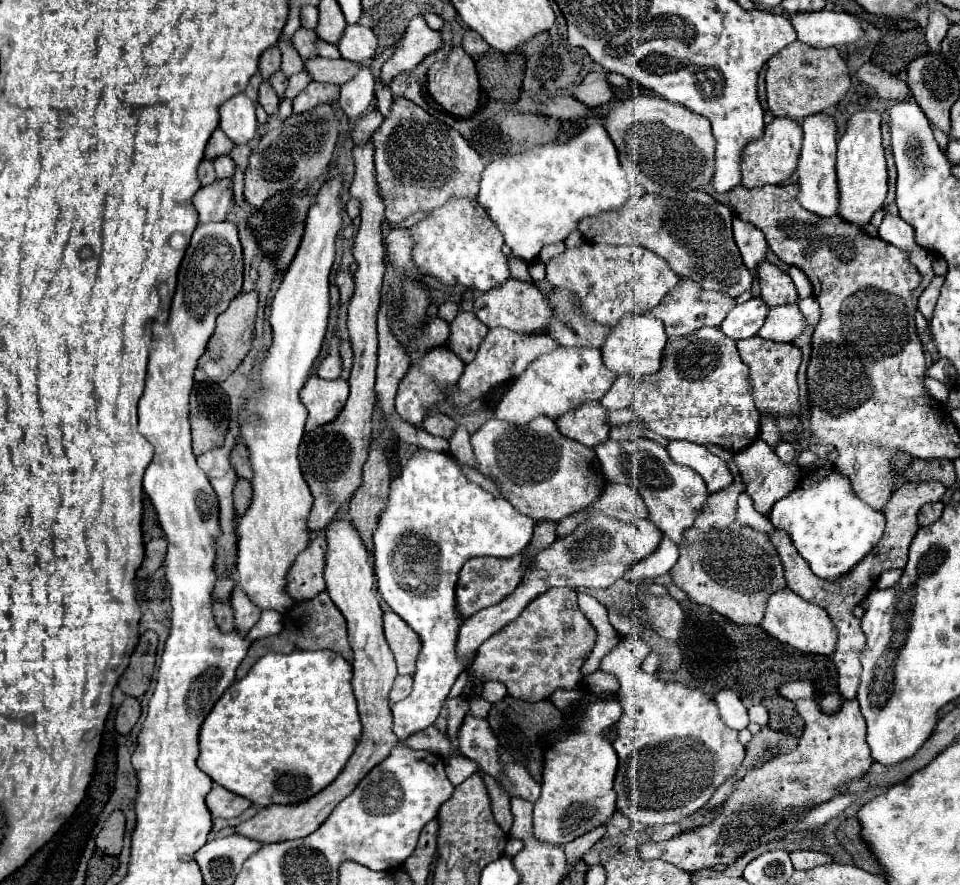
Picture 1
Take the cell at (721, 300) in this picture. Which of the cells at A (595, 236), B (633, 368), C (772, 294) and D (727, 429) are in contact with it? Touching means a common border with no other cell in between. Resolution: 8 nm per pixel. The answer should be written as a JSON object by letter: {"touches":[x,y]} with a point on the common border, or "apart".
{"A":{"touches":[708,289]},"B":{"touches":[661,322]},"C":"apart","D":{"touches":[693,331]}}

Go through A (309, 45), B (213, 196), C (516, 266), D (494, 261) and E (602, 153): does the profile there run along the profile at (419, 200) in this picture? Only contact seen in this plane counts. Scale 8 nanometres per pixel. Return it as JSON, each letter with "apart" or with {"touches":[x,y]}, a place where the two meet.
{"A":"apart","B":"apart","C":"apart","D":{"touches":[452,198]},"E":{"touches":[480,181]}}

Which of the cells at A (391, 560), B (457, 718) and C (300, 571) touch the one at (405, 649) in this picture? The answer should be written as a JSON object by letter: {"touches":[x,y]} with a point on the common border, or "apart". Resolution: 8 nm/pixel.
{"A":{"touches":[415,632]},"B":"apart","C":"apart"}

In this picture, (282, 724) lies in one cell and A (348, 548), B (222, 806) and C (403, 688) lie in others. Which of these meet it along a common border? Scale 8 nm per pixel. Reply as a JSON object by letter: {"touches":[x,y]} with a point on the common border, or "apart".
{"A":{"touches":[349,757]},"B":{"touches":[233,792]},"C":"apart"}

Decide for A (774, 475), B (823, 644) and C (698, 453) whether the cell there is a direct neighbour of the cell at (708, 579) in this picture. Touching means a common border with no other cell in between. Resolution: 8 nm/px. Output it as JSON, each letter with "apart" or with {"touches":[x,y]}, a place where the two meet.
{"A":{"touches":[743,480]},"B":{"touches":[765,603]},"C":{"touches":[723,488]}}

